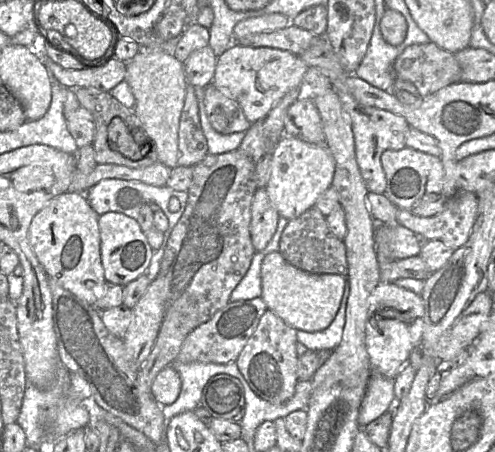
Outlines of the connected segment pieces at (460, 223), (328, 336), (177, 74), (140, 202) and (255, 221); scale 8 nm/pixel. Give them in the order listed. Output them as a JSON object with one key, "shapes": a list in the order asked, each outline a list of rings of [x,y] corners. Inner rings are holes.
{"shapes":[[[[460,191],[446,202],[441,212],[431,217],[420,217],[398,209],[396,223],[429,241],[439,240],[456,250],[467,242],[476,221],[477,210],[477,195],[470,191]]],[[[346,280],[341,304],[332,323],[326,329],[317,332],[298,330],[296,333],[298,342],[304,344],[309,350],[336,349],[342,340],[349,294],[350,283]]],[[[141,47],[140,51],[125,63],[124,80],[129,84],[136,101],[133,111],[154,142],[158,161],[173,169],[178,166],[178,130],[188,84],[184,63],[177,60],[173,53]]],[[[115,178],[102,179],[88,189],[85,195],[89,204],[99,216],[107,212],[119,212],[137,220],[140,210],[144,205],[149,203],[157,204],[166,215],[169,223],[168,229],[164,232],[163,236],[163,242],[165,243],[168,242],[172,230],[184,213],[188,200],[187,191],[176,191],[166,185],[153,186],[141,181]],[[172,197],[176,197],[180,201],[180,208],[176,212],[171,212],[169,210],[169,201]]],[[[257,188],[252,201],[250,222],[251,241],[256,252],[262,251],[272,239],[279,217],[266,188]]]]}

